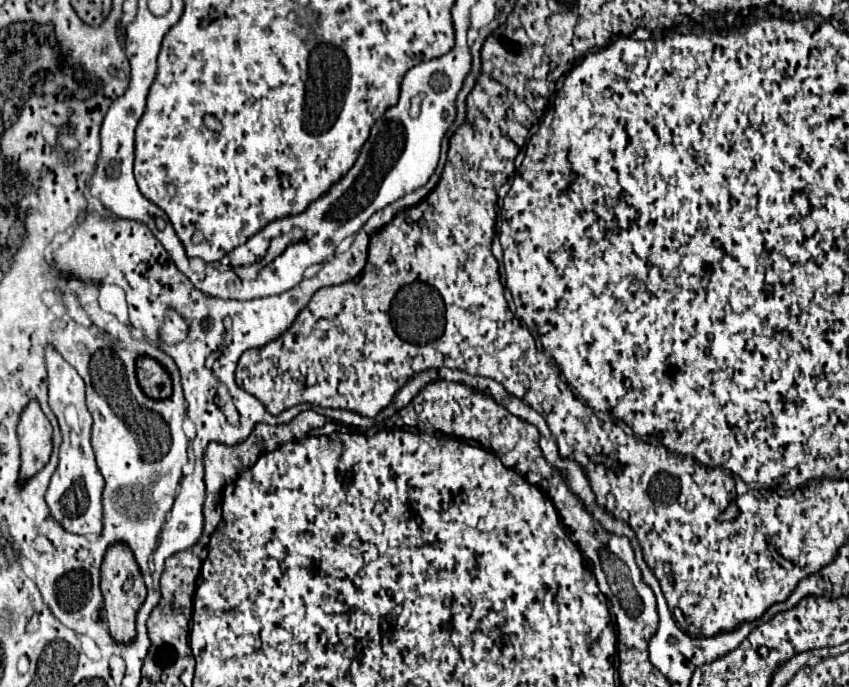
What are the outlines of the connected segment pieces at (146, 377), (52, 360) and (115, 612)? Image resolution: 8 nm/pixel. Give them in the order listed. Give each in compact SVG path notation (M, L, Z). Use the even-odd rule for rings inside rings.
M148 357L138 359L136 377L138 377L138 385L140 385L142 393L146 393L146 397L152 397L158 401L158 399L168 399L172 395L170 375L158 361L148 359Z
M54 347L46 349L46 369L48 369L48 405L54 411L60 431L60 463L50 479L46 491L46 503L54 521L58 521L66 531L76 535L100 535L102 533L102 489L104 477L100 475L90 445L90 425L92 415L84 403L84 381L76 369L66 363Z
M120 543L108 547L101 571L100 589L102 597L104 597L108 631L116 643L132 643L136 637L136 613L146 599L146 585L142 581L142 575L138 571L138 565L136 565L130 549ZM128 579L132 581L132 585L128 585Z

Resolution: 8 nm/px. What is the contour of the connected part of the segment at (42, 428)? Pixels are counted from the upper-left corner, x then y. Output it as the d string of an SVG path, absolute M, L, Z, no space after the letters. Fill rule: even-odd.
M34 401L22 411L18 423L18 441L22 451L22 467L18 483L24 485L34 477L50 459L52 453L52 427L46 417L34 417Z

